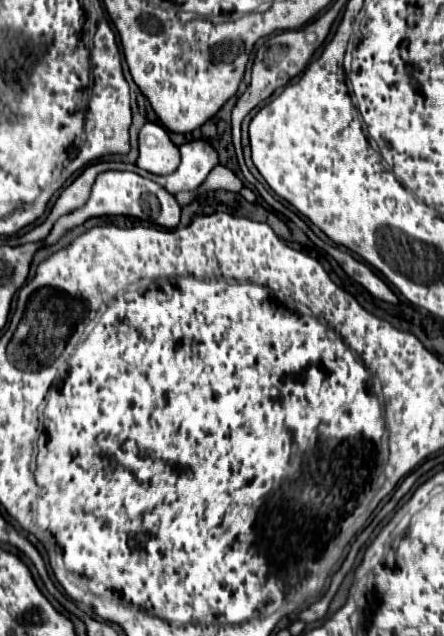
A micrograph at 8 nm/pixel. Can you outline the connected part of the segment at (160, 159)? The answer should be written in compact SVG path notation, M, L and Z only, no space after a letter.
M146 122L140 130L138 142L140 142L140 156L136 164L142 170L166 176L180 166L180 152L160 124Z

